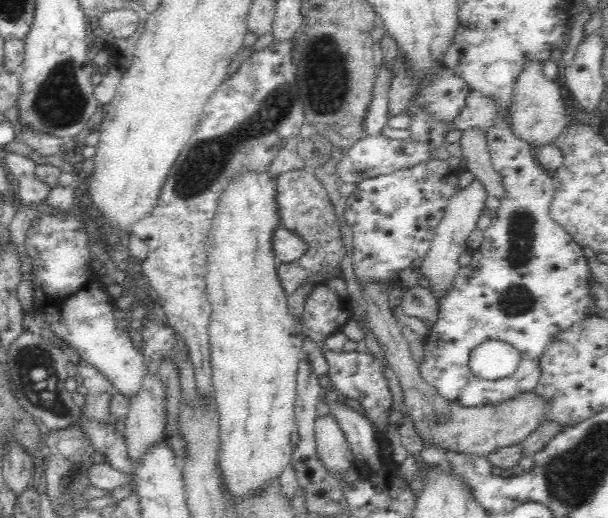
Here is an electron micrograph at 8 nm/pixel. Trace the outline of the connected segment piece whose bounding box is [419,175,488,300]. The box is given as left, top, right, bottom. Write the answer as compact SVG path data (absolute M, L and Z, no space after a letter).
M474 175L474 180L466 187L460 187L449 199L444 207L444 212L438 226L434 229L435 235L430 243L429 249L425 254L420 266L421 276L425 276L430 280L429 289L432 290L436 300L438 300L447 290L458 267L458 258L464 248L468 235L476 228L478 218L483 214L486 203L486 187L482 185L482 181Z

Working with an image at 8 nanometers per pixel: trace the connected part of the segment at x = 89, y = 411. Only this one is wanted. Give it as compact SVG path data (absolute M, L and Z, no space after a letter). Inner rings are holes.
M81 360L78 364L76 378L87 389L86 404L82 406L82 411L88 417L96 417L102 421L113 419L109 410L109 400L113 395L115 388L97 368L90 366L87 362Z

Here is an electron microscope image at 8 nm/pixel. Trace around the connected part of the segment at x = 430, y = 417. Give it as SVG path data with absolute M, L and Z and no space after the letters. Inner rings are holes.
M370 279L360 283L360 292L366 302L366 325L376 336L382 352L395 374L399 377L399 384L403 391L404 408L413 422L416 432L426 439L434 439L444 447L448 447L460 454L486 456L499 448L511 444L522 443L526 436L530 436L536 427L546 420L550 412L550 405L542 393L536 388L526 392L516 393L512 398L479 407L467 407L444 398L438 389L424 382L419 373L418 364L411 355L410 345L402 334L402 324L392 315L392 307L388 301L388 288L390 284Z

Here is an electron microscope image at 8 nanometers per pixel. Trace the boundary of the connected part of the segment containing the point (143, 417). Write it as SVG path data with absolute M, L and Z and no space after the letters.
M145 369L140 379L139 389L128 399L128 410L125 412L125 437L129 456L138 466L138 457L144 449L163 438L167 422L166 401L164 401L164 385L161 376Z

